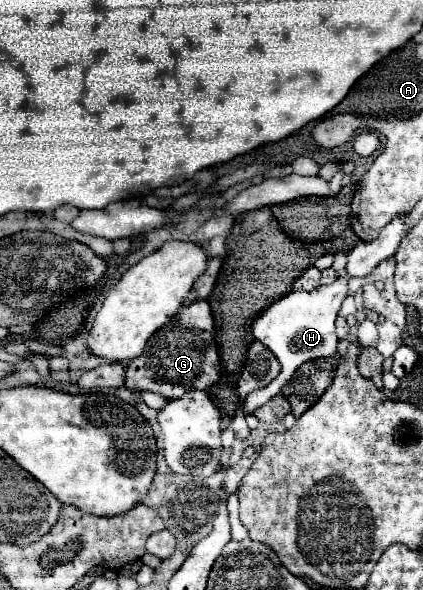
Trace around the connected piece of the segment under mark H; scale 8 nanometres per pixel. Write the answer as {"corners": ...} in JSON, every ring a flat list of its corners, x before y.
{"corners":[[339,277,335,283,325,285,311,293,291,291,289,295,285,295,283,299,267,307,267,311,263,311,259,319,255,319,255,323,251,325,251,335,273,351,273,355,279,359,283,369,279,377,271,381,265,389,255,390,247,396,244,401,244,410,247,414,252,414,255,409,263,406,263,403,267,403,273,395,277,395,301,363,315,361,315,359,329,359,337,355,339,339,335,335,335,319,347,295,349,295,349,279]]}

